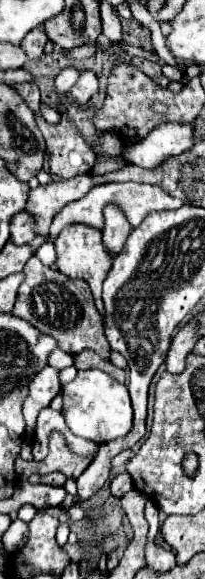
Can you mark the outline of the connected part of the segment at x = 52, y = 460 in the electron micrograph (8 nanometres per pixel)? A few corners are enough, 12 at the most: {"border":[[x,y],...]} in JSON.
{"border":[[59,431],[49,437],[43,461],[17,459],[17,475],[53,471],[77,479],[93,457],[75,455]]}

